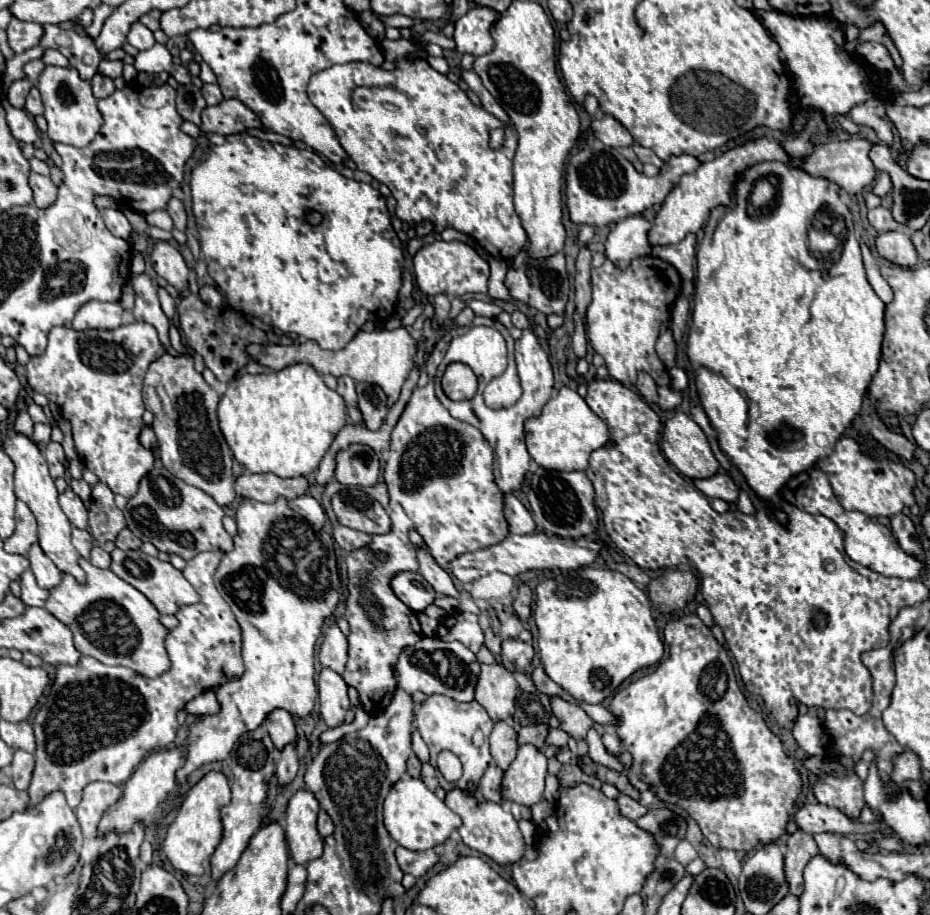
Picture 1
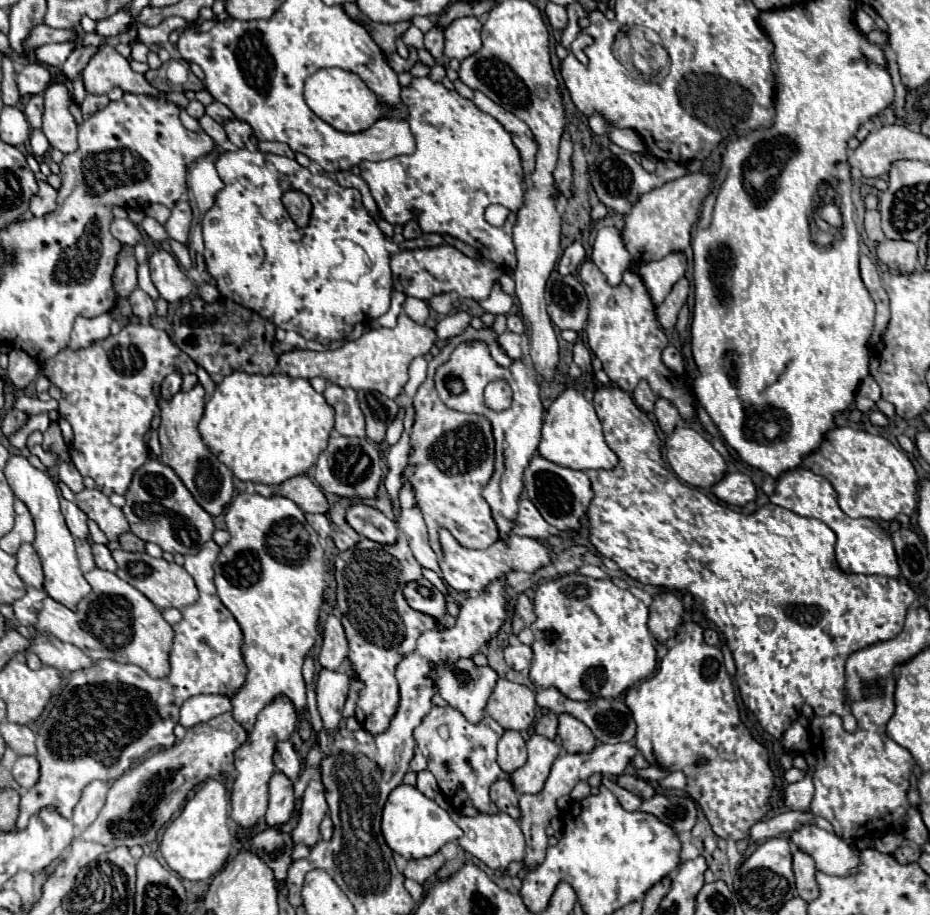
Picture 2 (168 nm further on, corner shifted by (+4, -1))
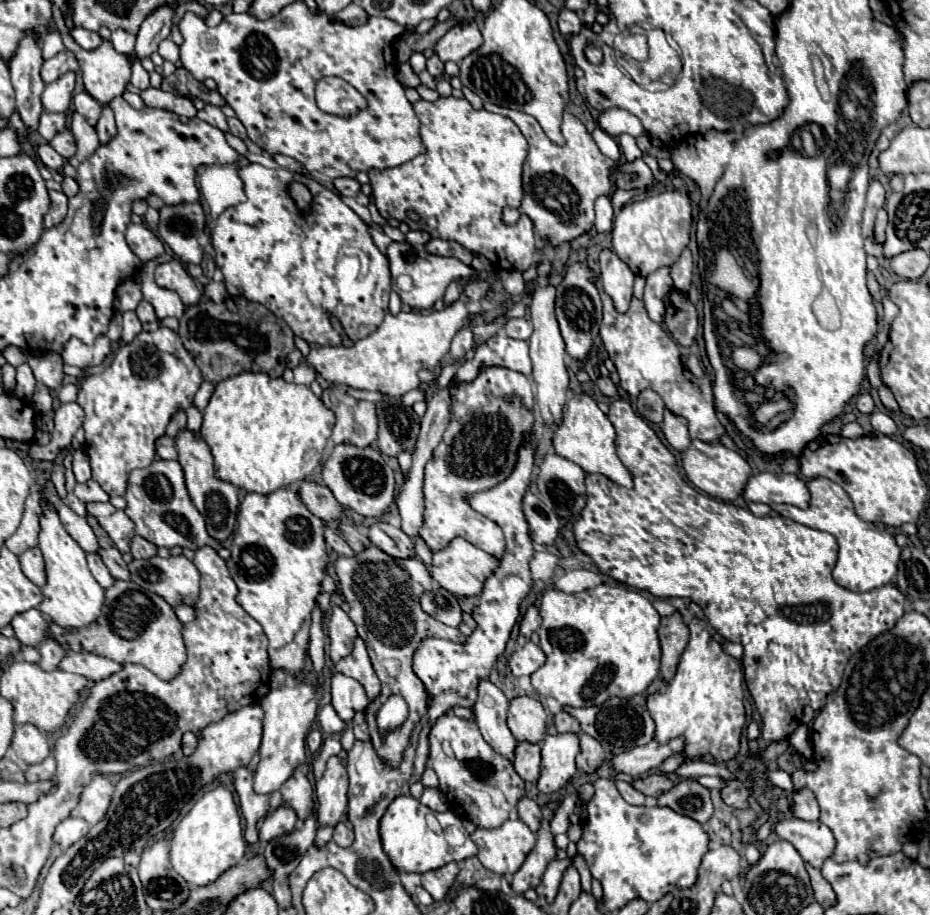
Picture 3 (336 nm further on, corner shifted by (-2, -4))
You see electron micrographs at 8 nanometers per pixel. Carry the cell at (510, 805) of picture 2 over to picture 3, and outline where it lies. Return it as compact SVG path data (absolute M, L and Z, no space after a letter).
M522 796L522 798L518 800L518 804L516 804L516 810L518 810L520 820L522 820L532 832L536 832L538 826L540 826L540 818L542 818L540 806L538 806L534 800Z

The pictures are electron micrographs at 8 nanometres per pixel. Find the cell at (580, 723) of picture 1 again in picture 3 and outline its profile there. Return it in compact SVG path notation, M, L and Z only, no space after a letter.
M578 732L578 738L580 738L580 752L576 756L576 766L580 772L592 774L606 760L606 752L600 746L600 742L590 734Z

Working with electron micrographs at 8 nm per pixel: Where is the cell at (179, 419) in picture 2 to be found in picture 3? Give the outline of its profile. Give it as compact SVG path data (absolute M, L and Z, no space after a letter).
M184 428L184 430L178 432L174 442L176 442L176 450L178 450L178 462L180 462L180 466L184 470L184 476L186 476L188 494L190 494L194 506L198 508L198 512L204 516L206 526L208 526L208 534L212 538L216 538L218 542L226 540L228 536L232 536L232 532L236 528L238 488L234 484L230 484L230 482L224 482L224 480L216 478L210 446L202 440L200 434L194 434L192 430Z

